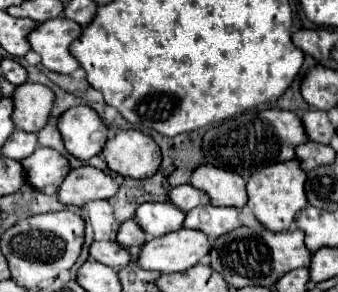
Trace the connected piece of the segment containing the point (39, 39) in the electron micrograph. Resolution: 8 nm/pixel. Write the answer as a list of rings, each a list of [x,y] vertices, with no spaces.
[[[56,17],[40,23],[30,35],[28,41],[32,51],[42,57],[42,65],[56,73],[72,73],[78,69],[78,61],[70,55],[70,43],[80,35],[82,27],[66,17]]]

